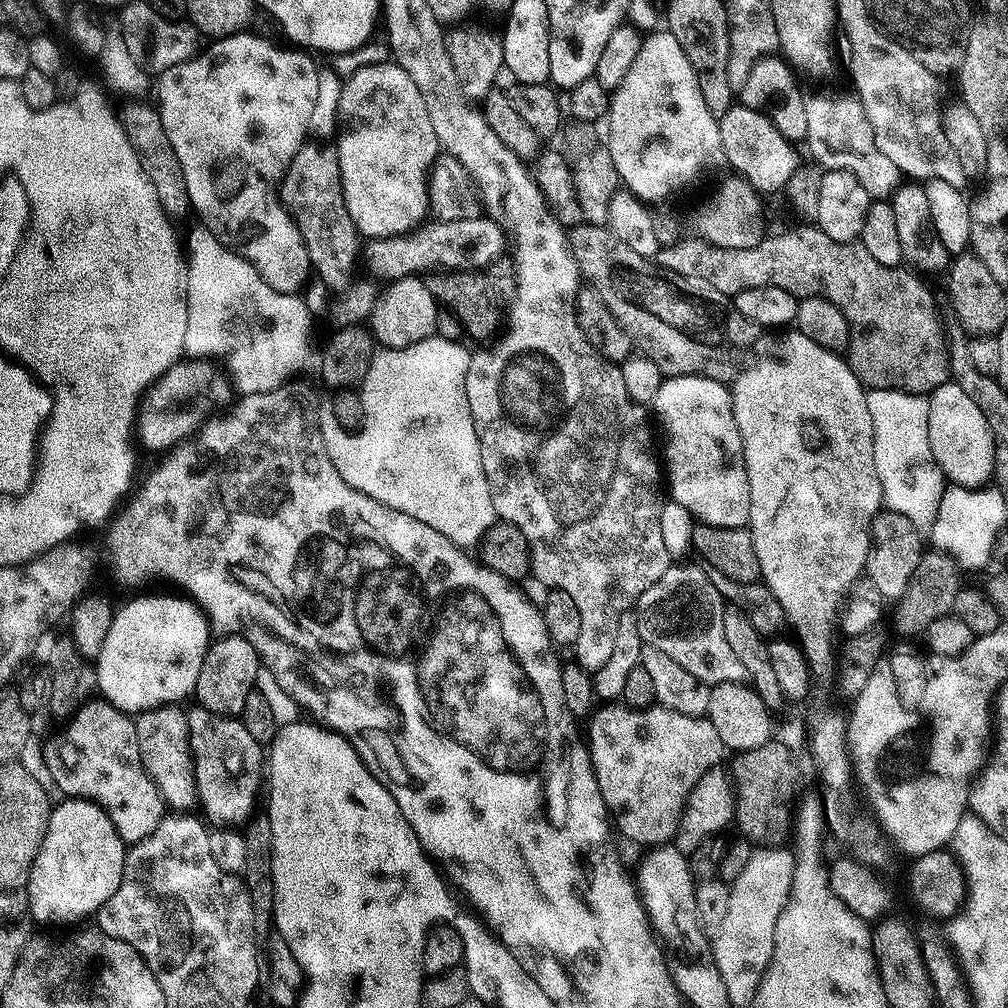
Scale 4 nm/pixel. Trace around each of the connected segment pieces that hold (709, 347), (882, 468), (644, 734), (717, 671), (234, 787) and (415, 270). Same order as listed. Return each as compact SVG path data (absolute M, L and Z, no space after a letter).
M583 222L573 227L568 232L568 247L576 259L583 283L596 291L598 298L607 306L610 314L614 314L616 321L628 331L629 336L638 338L639 347L640 344L644 347L641 349L655 362L665 377L705 376L721 382L731 381L735 377L741 367L740 359L755 342L758 329L755 324L742 318L742 314L738 314L729 297L685 276L669 278L665 269L657 266L649 257L634 254L630 246L623 244L607 227L599 224Z
M873 388L866 395L866 406L874 426L874 470L878 470L882 486L883 507L902 514L918 530L930 529L938 514L946 477L931 453L927 437L927 399L914 392Z
M608 702L591 713L586 743L592 757L592 769L598 778L598 790L602 790L604 805L608 807L614 828L628 840L644 846L664 846L675 841L680 825L680 815L690 798L690 790L706 774L706 770L721 763L720 755L726 752L718 730L702 716L678 714L678 710L653 706L629 708L623 702Z
M673 563L666 574L658 578L658 582L635 597L634 611L640 639L647 647L662 650L662 654L670 654L678 666L690 670L690 674L694 674L694 678L703 684L743 684L748 679L746 668L742 662L738 662L734 650L730 650L720 625L720 594L703 567L695 568L686 563Z
M193 706L187 709L188 745L192 751L192 779L199 807L216 826L240 826L256 808L256 791L262 788L262 748L246 734L239 718L219 716Z
M472 216L469 220L457 218L428 222L407 236L382 236L373 239L369 243L372 245L369 248L367 245L366 248L367 275L380 282L391 282L401 280L403 276L424 274L429 270L479 273L487 269L490 262L501 259L505 255L506 232L497 221L496 224L492 220Z

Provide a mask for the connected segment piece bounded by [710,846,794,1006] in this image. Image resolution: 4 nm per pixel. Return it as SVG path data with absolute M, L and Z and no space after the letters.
M757 847L750 862L746 862L746 870L731 881L730 910L722 921L722 930L711 941L710 951L734 1006L746 1006L752 1001L768 968L774 950L774 926L778 926L778 918L792 893L793 859L783 847Z

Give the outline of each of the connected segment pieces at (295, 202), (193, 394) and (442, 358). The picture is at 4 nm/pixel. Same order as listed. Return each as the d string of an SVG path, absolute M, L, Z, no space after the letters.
M311 142L301 144L280 179L278 195L302 234L315 279L317 276L331 290L347 288L354 280L352 271L356 268L356 255L362 252L362 237L346 210L335 147L315 148Z
M185 359L170 366L148 388L138 405L135 435L155 454L181 443L191 437L195 426L205 423L213 415L212 408L219 404L233 403L234 389L226 379L225 373L211 360Z
M429 338L409 348L381 347L373 351L372 361L358 385L364 422L352 440L339 446L329 441L326 448L328 461L351 488L402 514L410 514L410 518L418 518L418 522L426 522L426 526L438 530L456 547L468 550L471 544L479 545L498 517L482 470L472 416L468 413L464 373L468 370L470 352L461 344Z

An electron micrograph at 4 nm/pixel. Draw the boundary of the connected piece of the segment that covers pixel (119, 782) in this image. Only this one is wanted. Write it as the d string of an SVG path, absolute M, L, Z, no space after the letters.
M89 698L79 705L80 708L72 716L72 721L65 726L64 732L60 732L56 737L53 738L49 744L45 743L43 745L44 752L44 762L46 766L49 767L50 778L52 779L52 784L54 788L58 791L64 792L65 797L68 798L79 798L82 800L91 800L92 803L96 804L97 807L104 809L104 812L109 818L109 822L112 824L114 830L120 835L121 840L125 845L131 846L137 844L142 838L146 838L155 830L157 826L160 825L162 817L166 812L166 805L160 798L160 792L157 791L150 777L148 777L143 768L137 763L136 749L134 747L136 742L136 725L134 723L133 717L127 712L118 710L113 704L109 704L107 700L103 698Z

